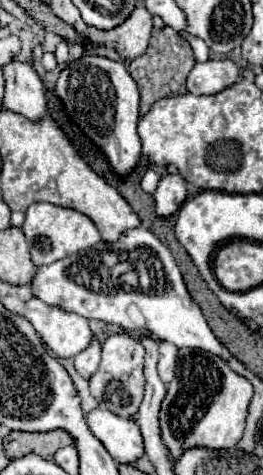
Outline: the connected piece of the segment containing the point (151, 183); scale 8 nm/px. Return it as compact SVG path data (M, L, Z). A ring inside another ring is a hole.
M148 170L144 174L144 178L142 178L142 190L148 192L148 194L152 194L156 190L156 186L158 186L158 180L160 180L160 176L154 170Z

